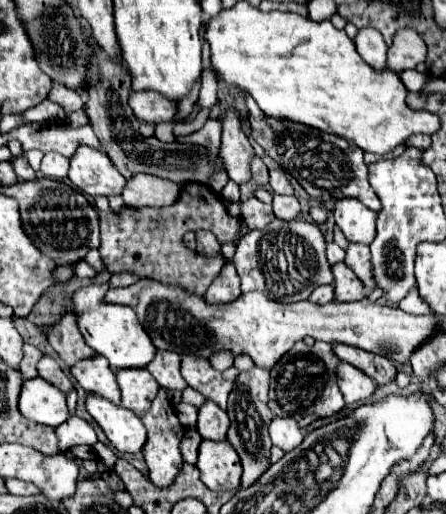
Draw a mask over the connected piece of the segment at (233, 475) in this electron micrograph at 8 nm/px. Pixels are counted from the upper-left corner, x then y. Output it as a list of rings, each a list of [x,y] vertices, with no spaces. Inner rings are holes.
[[[201,441],[197,469],[201,471],[201,481],[213,491],[235,493],[239,489],[241,463],[229,441]]]

